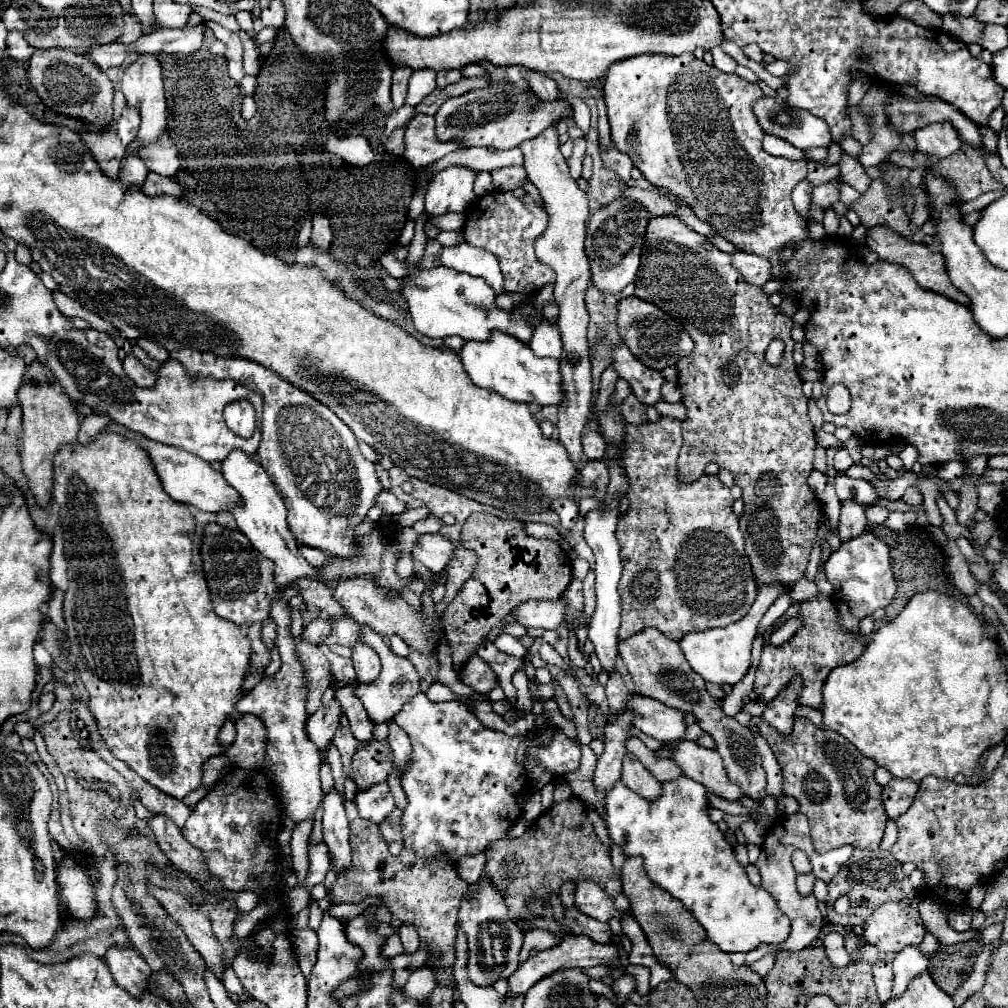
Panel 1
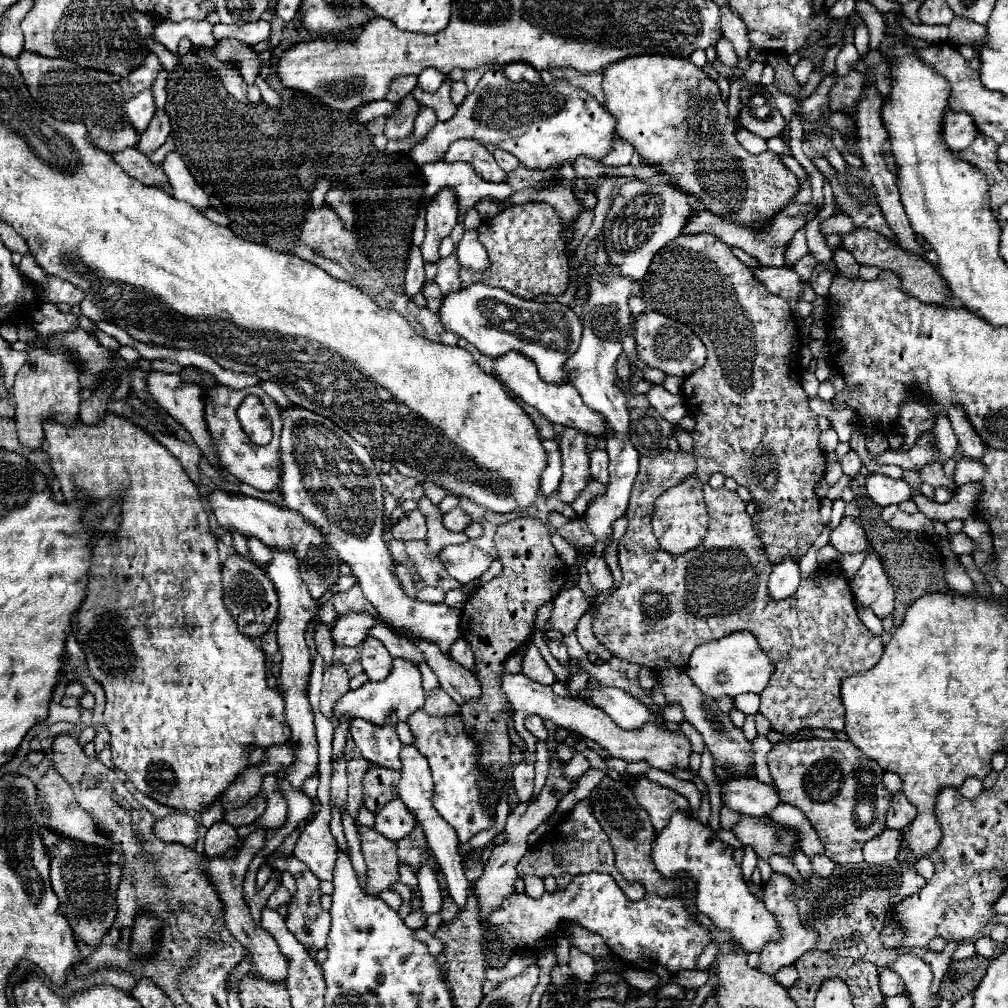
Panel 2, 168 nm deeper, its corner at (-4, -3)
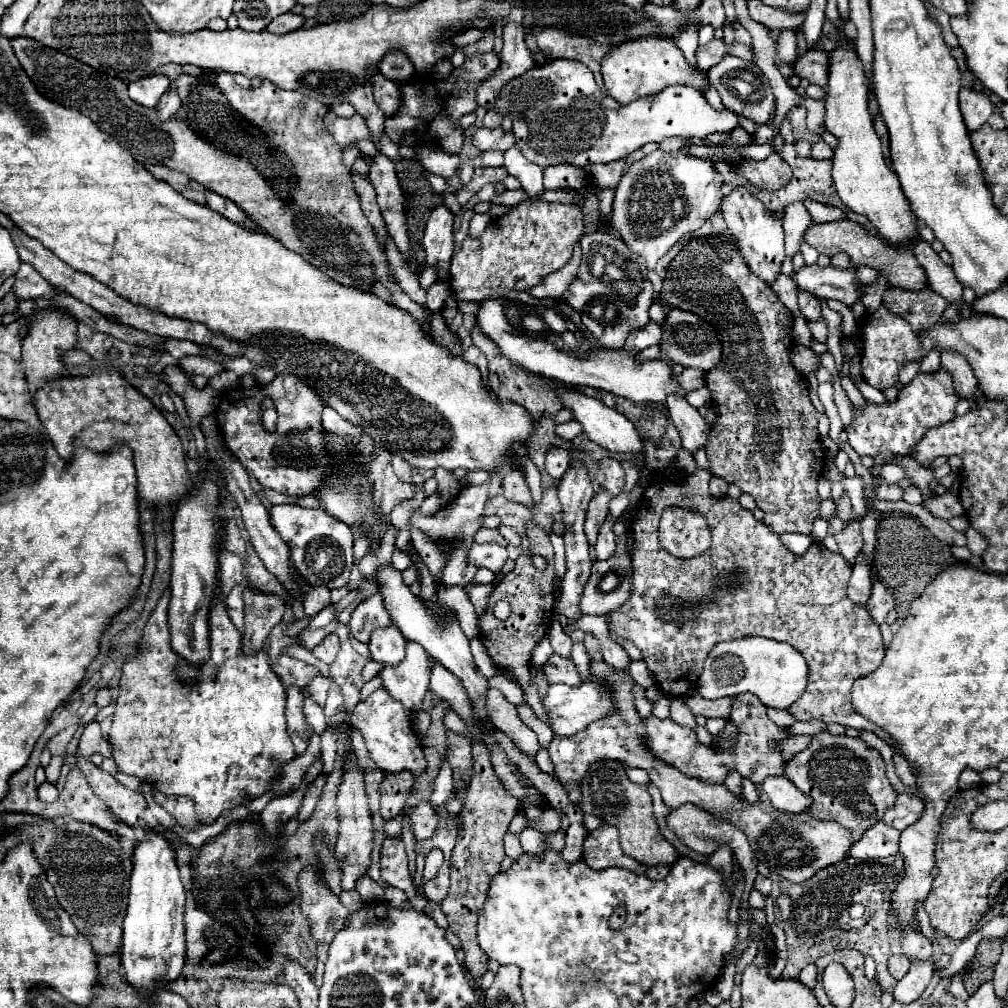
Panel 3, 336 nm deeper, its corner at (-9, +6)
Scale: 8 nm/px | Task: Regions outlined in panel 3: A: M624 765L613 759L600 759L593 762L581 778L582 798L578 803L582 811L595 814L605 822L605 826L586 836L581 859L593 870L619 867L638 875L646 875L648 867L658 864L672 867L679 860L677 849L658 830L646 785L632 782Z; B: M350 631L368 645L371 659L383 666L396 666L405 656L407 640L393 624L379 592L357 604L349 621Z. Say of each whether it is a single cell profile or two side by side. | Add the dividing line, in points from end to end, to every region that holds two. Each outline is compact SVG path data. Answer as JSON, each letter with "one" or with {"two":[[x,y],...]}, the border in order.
{"A":{"two":[[605,823],[612,825],[617,830],[620,848],[627,855],[634,857],[647,867]]},"B":{"two":[[392,623],[384,627],[378,627],[370,635],[368,644]]}}

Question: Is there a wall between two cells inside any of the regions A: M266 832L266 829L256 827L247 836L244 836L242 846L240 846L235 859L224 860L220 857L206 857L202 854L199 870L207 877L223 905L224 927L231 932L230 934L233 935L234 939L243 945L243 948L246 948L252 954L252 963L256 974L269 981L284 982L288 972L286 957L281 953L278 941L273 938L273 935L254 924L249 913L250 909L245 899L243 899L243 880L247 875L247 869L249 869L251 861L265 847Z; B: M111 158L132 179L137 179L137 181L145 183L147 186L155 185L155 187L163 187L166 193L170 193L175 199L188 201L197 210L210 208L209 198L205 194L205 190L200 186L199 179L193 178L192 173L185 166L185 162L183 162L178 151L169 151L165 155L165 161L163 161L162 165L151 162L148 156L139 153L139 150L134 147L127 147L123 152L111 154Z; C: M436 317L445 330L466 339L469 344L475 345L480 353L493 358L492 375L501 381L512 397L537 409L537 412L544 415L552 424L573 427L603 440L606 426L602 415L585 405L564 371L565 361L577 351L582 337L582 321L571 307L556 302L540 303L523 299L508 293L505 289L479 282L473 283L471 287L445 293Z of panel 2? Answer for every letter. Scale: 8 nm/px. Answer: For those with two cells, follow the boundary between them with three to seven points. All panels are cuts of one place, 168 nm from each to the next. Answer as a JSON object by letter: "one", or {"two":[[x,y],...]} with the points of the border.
{"A":"one","B":{"two":[[162,165],[161,168],[166,176],[170,192]]},"C":{"two":[[493,358],[510,349],[517,350],[533,361],[542,379],[548,382],[567,380]]}}

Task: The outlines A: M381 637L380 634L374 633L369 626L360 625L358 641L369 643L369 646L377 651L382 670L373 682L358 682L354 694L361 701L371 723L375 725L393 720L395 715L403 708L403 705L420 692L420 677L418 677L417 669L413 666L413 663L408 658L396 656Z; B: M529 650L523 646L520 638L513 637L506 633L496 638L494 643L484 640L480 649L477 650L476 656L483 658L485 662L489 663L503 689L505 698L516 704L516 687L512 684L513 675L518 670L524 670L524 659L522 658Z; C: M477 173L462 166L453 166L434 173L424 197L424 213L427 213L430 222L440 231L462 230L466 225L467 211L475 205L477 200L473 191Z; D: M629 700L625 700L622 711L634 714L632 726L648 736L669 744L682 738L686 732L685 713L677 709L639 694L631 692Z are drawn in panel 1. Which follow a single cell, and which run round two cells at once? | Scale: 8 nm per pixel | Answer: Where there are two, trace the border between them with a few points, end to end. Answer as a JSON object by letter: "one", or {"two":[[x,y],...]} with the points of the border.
{"A":"one","B":{"two":[[494,643],[504,653],[521,658]]},"C":{"two":[[466,213],[450,212],[442,216],[429,217]]},"D":"one"}

